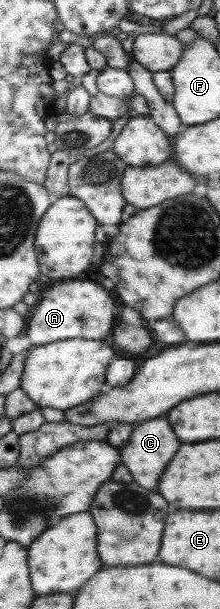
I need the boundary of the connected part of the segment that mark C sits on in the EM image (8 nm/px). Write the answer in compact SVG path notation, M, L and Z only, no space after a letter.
M150 418L141 423L134 423L130 439L119 448L119 463L122 464L132 476L133 482L144 489L156 489L156 481L170 461L172 453L178 449L178 439L174 437L170 425L164 419Z

